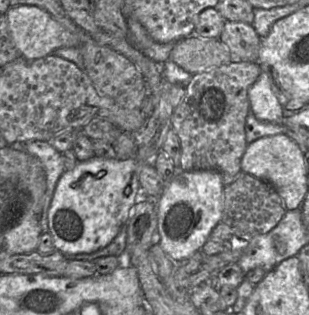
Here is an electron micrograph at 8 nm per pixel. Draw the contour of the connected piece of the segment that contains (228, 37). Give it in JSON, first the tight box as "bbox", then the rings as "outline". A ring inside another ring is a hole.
{"bbox":[219,21,263,62],"outline":[[[225,21],[219,40],[229,49],[232,62],[256,62],[263,39],[251,24]]]}

